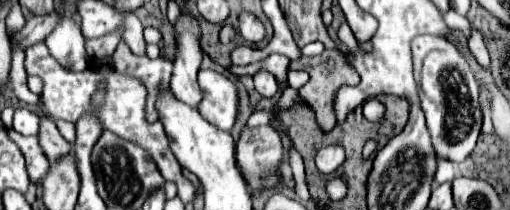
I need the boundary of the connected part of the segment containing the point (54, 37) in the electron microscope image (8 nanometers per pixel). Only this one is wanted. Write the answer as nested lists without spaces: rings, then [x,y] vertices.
[[[62,19],[46,39],[52,57],[68,71],[84,71],[90,67],[90,57],[84,49],[80,25],[74,19]]]

